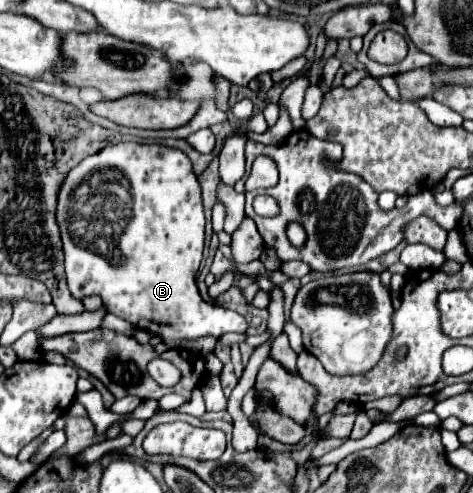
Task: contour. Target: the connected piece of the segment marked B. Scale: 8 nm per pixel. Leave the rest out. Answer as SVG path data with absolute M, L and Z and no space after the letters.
M136 142L108 144L70 170L60 188L56 218L64 242L68 288L76 298L82 300L88 294L102 296L104 306L112 314L158 334L170 346L208 334L220 338L226 332L246 332L249 324L244 316L230 308L208 304L198 294L196 272L204 250L204 210L198 178L182 150Z

